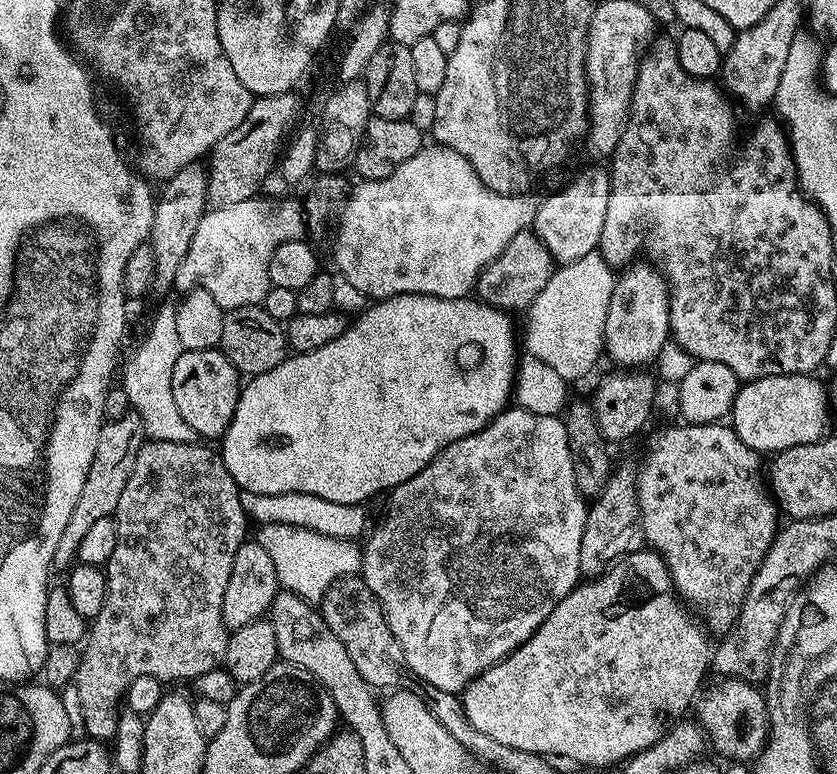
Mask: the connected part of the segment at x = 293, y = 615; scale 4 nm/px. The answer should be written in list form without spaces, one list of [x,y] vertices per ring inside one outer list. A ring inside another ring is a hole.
[[[285,591],[277,593],[270,609],[270,619],[277,638],[277,653],[285,663],[316,673],[317,680],[332,695],[334,703],[343,705],[346,714],[350,714],[349,727],[353,724],[368,724],[372,713],[371,701],[364,691],[365,682],[358,674],[350,654],[346,654],[346,646],[338,642],[338,634],[334,634],[323,615],[312,608],[315,607],[300,596]]]

